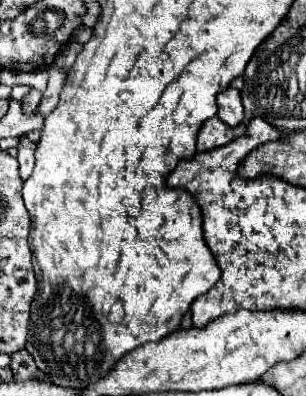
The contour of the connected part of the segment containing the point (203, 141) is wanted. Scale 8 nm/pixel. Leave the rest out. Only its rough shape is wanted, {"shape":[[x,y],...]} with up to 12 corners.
{"shape":[[220,118],[208,120],[198,134],[198,152],[224,146],[246,133]]}

